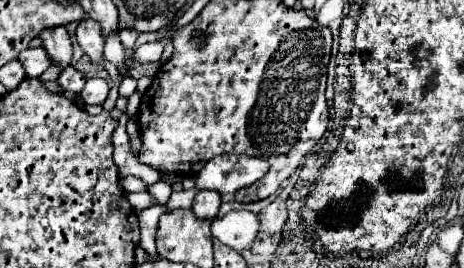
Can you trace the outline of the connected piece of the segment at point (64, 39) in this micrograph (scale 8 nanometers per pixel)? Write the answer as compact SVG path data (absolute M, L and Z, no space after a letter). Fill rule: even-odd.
M65 26L45 28L45 30L41 30L39 38L43 40L43 46L45 46L47 54L51 56L53 64L59 64L61 68L65 68L71 62L73 48L71 48L71 40L69 40Z

